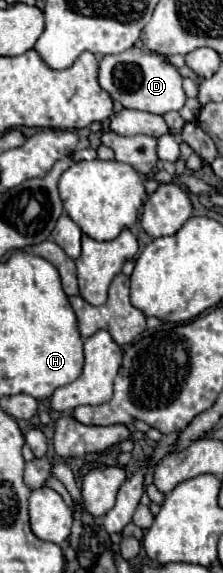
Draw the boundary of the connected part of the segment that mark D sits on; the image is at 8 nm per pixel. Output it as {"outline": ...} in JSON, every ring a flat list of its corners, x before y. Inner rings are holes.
{"outline":[[130,48,122,54,114,56,104,56,100,62,100,86,114,98,120,100,124,108,134,108,134,110,144,110,152,114,164,114,168,110,180,110,186,102,186,94,182,90,182,76,174,66,170,66,160,54,152,54,150,50,140,50,140,48]]}

